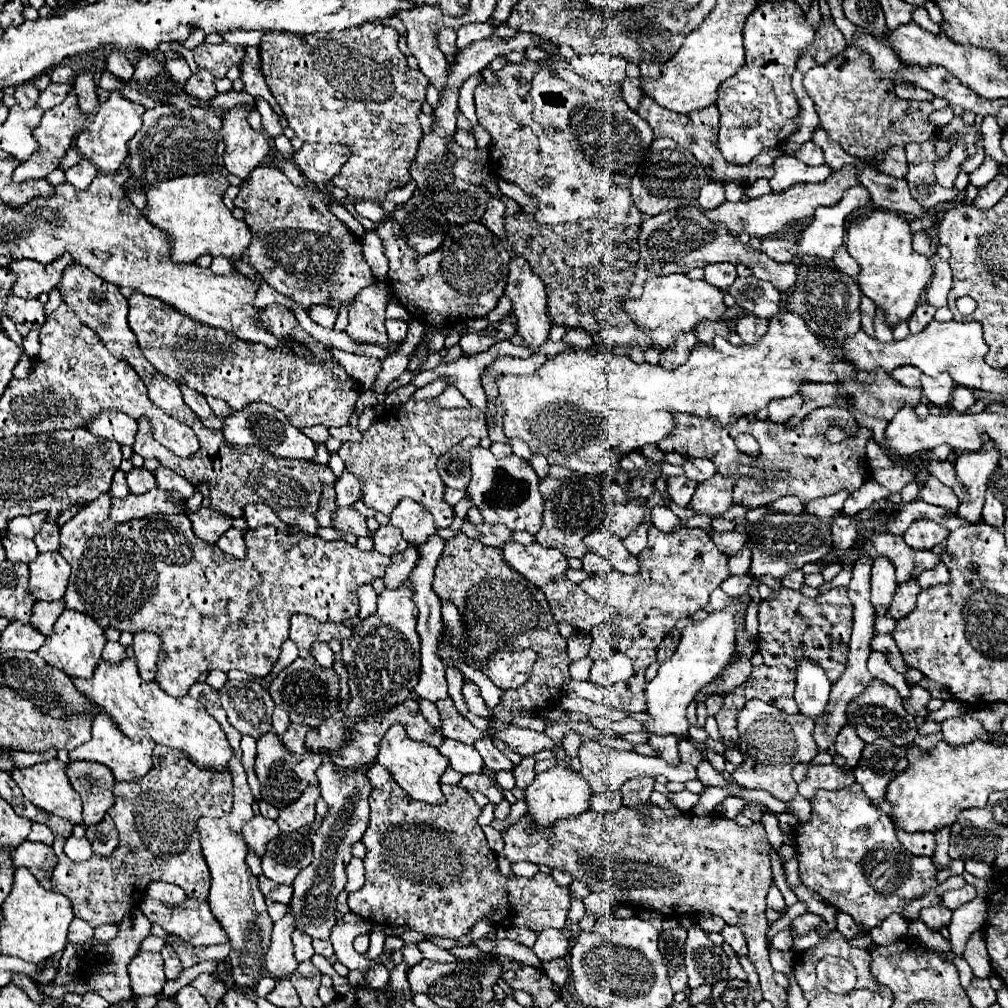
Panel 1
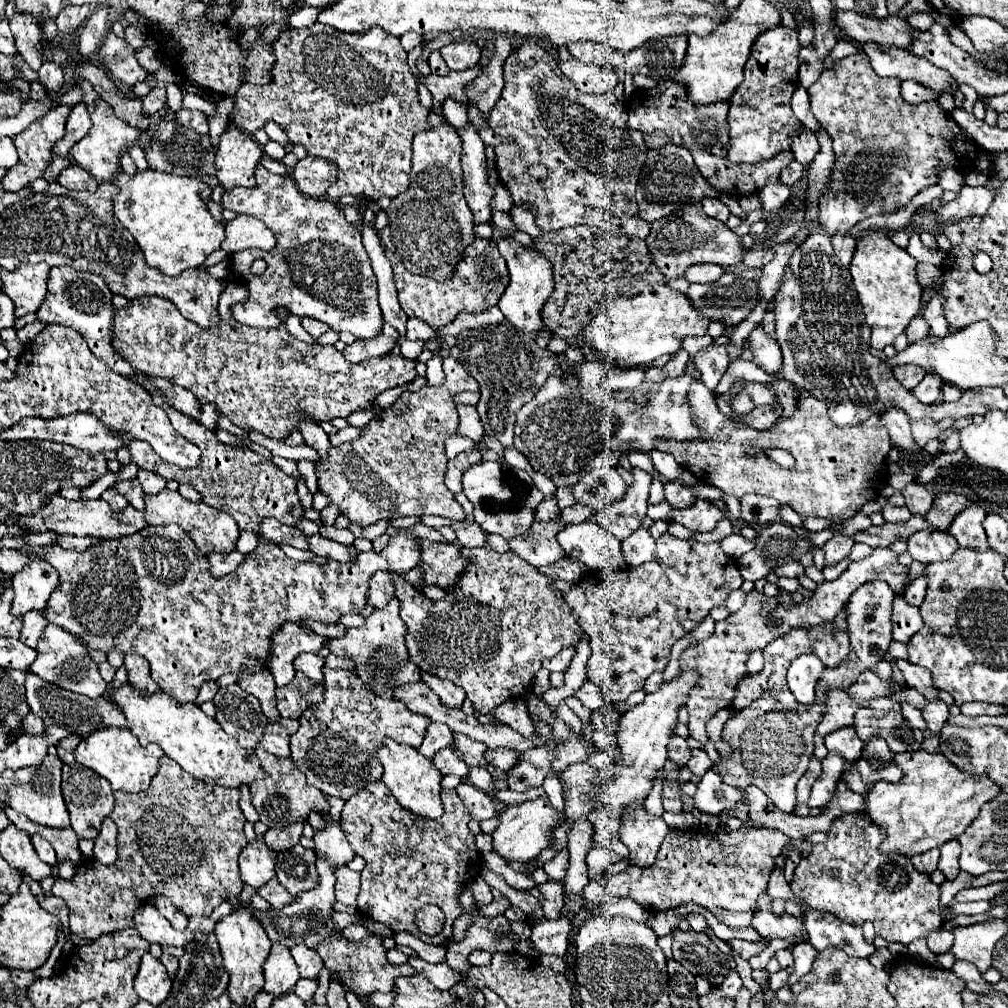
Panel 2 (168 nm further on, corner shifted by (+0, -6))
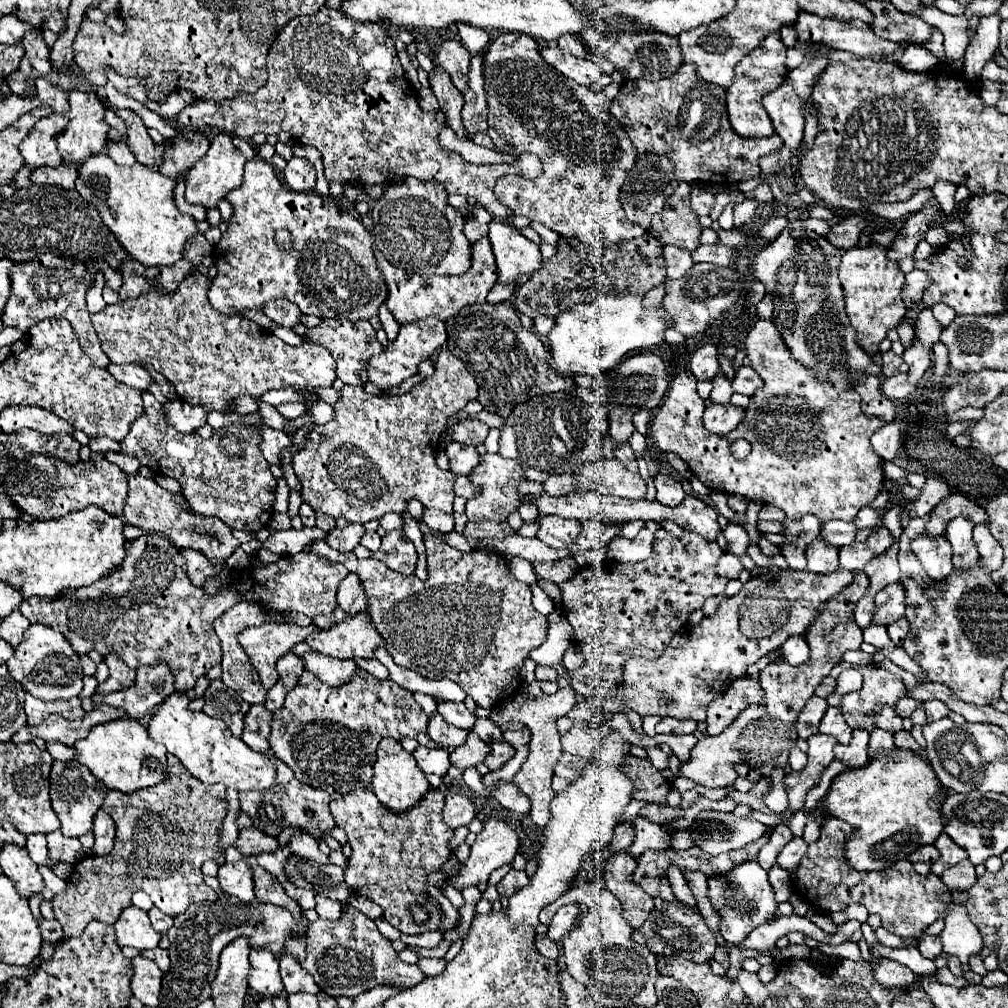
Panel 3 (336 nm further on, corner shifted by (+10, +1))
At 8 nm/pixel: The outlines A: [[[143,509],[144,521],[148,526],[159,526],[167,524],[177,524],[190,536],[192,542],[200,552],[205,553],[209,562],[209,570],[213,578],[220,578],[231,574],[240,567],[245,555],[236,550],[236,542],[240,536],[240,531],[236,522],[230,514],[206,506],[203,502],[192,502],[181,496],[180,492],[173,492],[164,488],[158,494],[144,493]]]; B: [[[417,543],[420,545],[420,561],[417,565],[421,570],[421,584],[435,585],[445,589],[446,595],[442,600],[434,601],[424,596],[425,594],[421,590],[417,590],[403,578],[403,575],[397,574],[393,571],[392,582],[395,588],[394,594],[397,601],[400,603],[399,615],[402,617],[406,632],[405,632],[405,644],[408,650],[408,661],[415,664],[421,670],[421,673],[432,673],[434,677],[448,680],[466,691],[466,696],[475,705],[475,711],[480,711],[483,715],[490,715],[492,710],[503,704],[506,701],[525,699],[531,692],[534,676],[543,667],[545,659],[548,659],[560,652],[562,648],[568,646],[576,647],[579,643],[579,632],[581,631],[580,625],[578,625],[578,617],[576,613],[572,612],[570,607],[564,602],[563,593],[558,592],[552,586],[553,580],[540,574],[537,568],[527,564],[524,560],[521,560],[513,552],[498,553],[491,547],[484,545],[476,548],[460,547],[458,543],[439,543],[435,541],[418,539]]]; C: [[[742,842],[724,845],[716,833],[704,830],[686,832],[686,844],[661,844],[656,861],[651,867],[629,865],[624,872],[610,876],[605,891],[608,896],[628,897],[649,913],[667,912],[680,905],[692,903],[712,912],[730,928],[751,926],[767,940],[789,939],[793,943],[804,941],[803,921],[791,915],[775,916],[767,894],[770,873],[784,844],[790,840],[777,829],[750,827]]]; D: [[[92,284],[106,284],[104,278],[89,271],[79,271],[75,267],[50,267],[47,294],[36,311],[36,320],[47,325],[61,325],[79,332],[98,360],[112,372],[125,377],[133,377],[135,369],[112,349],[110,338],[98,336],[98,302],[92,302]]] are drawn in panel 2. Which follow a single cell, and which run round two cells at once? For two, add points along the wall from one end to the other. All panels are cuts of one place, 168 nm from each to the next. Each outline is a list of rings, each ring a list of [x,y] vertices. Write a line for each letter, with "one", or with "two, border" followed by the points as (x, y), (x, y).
A: two, border (235, 550), (233, 549), (227, 553), (220, 551), (205, 553)
B: two, border (462, 547), (460, 554), (466, 561), (465, 568), (456, 582), (446, 590)
C: two, border (766, 891), (756, 901), (756, 909), (751, 918), (751, 925)
D: one

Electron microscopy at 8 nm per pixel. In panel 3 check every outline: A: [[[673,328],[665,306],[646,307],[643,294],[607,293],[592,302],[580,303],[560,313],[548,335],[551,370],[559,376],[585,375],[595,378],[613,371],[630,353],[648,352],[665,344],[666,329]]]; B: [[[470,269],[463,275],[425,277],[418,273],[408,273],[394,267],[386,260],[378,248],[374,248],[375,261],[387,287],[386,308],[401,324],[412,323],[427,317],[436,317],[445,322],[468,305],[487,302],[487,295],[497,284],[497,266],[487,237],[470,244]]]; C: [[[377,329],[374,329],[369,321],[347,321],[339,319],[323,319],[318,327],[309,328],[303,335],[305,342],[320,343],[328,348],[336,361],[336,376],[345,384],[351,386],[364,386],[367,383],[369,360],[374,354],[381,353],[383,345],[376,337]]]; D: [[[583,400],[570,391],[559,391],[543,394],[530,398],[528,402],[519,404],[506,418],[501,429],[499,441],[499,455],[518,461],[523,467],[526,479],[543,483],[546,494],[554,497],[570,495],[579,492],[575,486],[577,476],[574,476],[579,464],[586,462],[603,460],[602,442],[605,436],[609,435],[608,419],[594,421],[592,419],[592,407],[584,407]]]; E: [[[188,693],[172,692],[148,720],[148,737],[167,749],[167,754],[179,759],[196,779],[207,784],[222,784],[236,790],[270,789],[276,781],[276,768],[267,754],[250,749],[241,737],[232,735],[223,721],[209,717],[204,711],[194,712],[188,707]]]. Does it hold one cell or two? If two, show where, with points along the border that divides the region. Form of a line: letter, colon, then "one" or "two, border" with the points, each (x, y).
A: one
B: one
C: one
D: two, border (572, 474), (555, 473), (542, 482)
E: one

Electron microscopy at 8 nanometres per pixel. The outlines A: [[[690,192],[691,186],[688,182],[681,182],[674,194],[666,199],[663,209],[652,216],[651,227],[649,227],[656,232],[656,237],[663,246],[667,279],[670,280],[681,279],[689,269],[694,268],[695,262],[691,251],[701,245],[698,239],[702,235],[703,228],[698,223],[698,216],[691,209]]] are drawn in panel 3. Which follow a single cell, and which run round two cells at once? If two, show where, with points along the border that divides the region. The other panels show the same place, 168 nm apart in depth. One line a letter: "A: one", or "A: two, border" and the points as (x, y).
A: two, border (663, 246), (672, 244), (676, 247), (686, 248), (690, 252)

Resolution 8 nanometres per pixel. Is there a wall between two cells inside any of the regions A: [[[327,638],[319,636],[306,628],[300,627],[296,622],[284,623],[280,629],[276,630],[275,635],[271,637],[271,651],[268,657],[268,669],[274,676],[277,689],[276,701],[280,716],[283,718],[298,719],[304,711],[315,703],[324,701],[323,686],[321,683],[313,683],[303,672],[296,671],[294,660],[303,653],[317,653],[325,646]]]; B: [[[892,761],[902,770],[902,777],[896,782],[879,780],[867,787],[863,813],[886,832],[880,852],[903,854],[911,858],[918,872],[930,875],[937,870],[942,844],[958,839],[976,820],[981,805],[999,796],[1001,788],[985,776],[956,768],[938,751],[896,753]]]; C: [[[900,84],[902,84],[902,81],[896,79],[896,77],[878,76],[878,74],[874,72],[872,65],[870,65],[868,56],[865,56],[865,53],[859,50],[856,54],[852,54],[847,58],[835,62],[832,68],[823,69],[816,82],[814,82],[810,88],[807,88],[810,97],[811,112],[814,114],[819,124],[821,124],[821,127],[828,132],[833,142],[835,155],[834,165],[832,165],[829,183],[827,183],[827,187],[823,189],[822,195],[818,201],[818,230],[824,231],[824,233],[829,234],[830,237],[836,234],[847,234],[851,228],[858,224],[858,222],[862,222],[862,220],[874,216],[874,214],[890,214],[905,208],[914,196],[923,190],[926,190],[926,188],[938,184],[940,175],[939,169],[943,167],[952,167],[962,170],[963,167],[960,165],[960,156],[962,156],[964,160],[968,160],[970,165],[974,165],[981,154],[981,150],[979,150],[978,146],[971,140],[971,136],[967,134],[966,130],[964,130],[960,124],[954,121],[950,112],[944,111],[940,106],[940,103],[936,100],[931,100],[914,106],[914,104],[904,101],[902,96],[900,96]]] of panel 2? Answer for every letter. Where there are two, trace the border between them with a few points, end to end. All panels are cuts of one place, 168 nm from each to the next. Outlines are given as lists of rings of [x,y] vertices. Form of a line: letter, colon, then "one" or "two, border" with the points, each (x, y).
A: two, border (297, 671), (288, 683), (277, 687)
B: two, border (940, 847), (932, 847), (927, 851), (910, 857)
C: one

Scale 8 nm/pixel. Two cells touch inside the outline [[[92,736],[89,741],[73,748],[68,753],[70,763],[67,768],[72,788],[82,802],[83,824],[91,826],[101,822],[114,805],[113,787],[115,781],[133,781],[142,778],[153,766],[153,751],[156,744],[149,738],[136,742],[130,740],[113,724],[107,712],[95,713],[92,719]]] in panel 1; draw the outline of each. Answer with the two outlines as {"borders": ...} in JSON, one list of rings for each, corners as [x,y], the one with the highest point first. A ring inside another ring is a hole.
{"borders":[[[[107,712],[95,713],[92,719],[92,736],[89,741],[73,748],[68,753],[70,762],[91,761],[99,762],[110,768],[115,781],[133,781],[142,778],[153,766],[153,751],[156,744],[149,738],[136,742],[130,740],[113,724]]],[[[70,762],[67,775],[82,802],[83,824],[91,826],[101,822],[115,802],[115,778],[110,768],[99,762]]]]}

